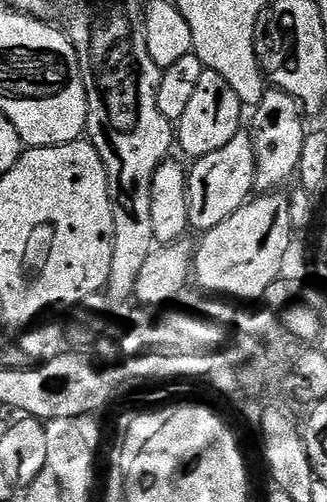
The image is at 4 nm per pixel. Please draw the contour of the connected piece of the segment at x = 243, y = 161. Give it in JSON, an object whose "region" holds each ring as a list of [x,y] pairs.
{"region":[[[242,132],[219,152],[196,159],[187,174],[187,212],[194,231],[204,232],[223,224],[238,208],[249,201],[255,190],[255,148],[252,137]]]}

